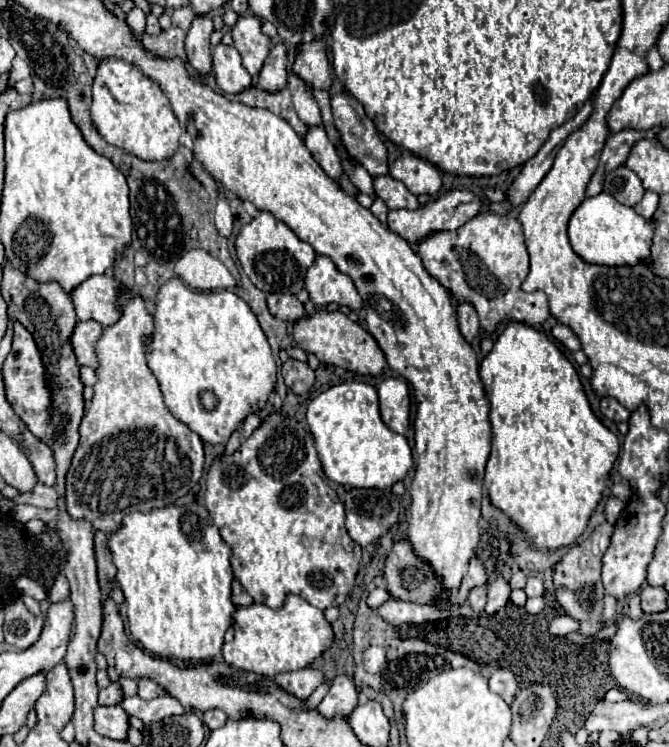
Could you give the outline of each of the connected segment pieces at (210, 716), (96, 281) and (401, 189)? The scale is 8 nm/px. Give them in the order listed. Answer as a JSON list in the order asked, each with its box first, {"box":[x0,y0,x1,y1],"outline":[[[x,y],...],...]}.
[{"box":[204,710,228,730],"outline":[[[206,710],[206,712],[204,712],[204,724],[206,724],[210,730],[216,730],[216,728],[224,726],[226,720],[228,720],[228,716],[226,716],[222,710]]]},{"box":[70,272,120,326],"outline":[[[110,272],[90,276],[86,282],[82,282],[70,294],[78,320],[96,320],[102,326],[112,326],[112,322],[120,318],[120,310],[116,310],[118,286],[120,282]]]},{"box":[374,176,420,210],"outline":[[[390,176],[374,178],[374,190],[376,190],[376,196],[380,196],[392,210],[404,208],[404,206],[420,206],[418,198],[402,182]]]}]

